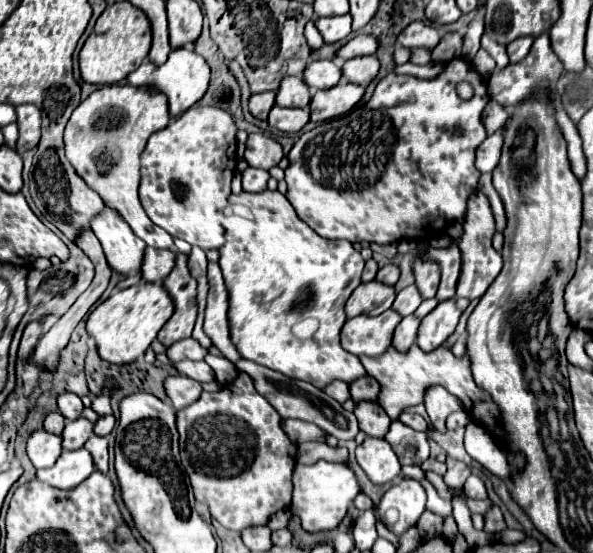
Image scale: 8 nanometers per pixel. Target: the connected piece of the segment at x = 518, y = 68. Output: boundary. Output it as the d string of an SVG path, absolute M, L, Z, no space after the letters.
M548 33L536 37L528 57L524 57L524 61L520 63L510 63L506 69L502 71L494 71L490 81L488 81L488 93L492 99L498 99L500 105L504 107L514 107L518 105L520 101L524 101L526 97L530 97L532 93L540 91L540 89L546 89L550 83L554 83L562 73L562 63L558 61L558 57L552 53L552 47L550 47L550 37Z

